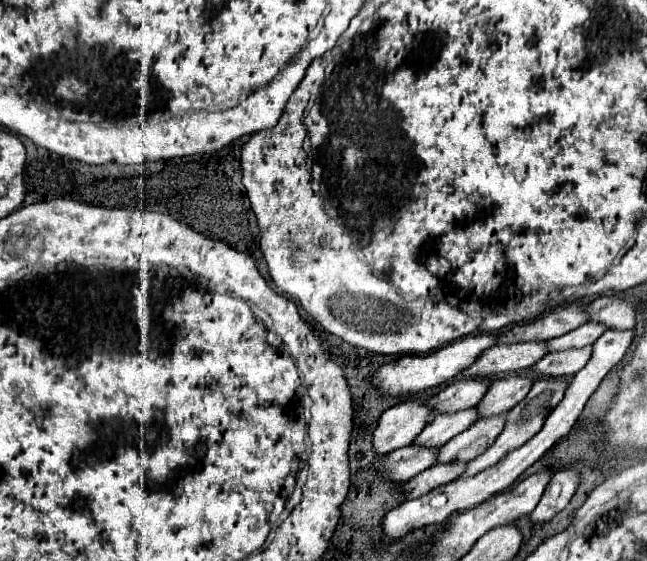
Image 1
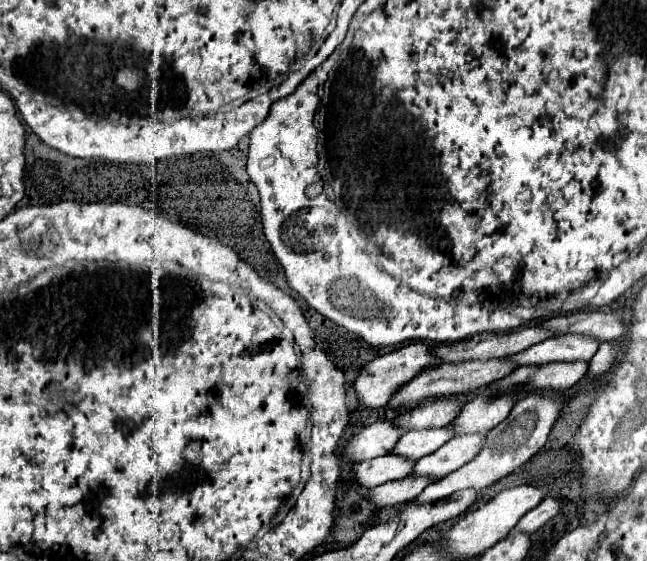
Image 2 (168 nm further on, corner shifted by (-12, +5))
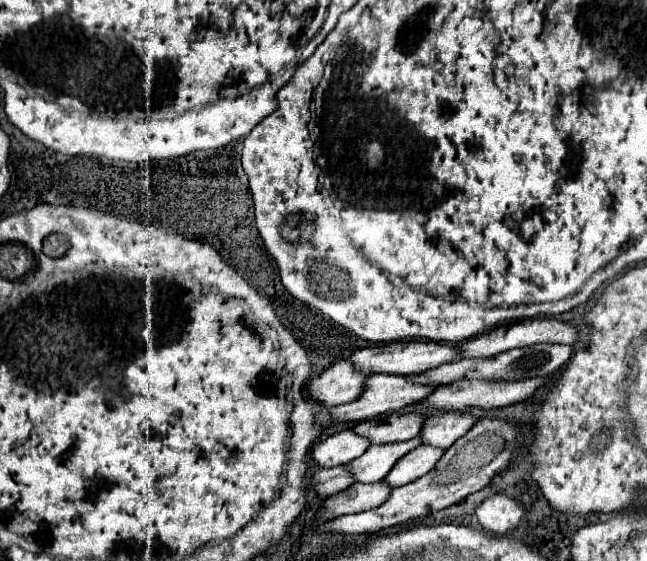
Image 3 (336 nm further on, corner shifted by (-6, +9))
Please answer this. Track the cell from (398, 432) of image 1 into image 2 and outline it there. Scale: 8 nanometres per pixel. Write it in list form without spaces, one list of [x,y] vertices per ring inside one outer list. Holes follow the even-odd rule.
[[[378,421],[354,435],[342,449],[342,457],[350,459],[352,463],[358,463],[386,455],[396,445],[400,435],[400,427],[396,427],[392,421]]]

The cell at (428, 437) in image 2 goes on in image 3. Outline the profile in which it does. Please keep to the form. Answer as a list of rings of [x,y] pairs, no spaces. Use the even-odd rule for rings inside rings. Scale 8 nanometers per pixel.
[[[422,437],[408,439],[406,443],[370,445],[364,451],[364,455],[354,459],[348,467],[354,473],[356,481],[360,481],[360,483],[376,483],[376,481],[386,479],[386,475],[396,465],[396,461],[402,459],[402,455],[416,449],[418,445],[422,445]]]

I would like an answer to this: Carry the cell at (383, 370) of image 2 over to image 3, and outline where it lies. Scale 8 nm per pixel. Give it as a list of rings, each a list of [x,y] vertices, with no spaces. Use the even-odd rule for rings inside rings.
[[[340,361],[326,369],[320,377],[308,381],[308,393],[314,401],[326,407],[344,405],[362,395],[362,385],[366,383],[366,379],[368,375],[356,371],[354,365],[350,365],[348,361]]]

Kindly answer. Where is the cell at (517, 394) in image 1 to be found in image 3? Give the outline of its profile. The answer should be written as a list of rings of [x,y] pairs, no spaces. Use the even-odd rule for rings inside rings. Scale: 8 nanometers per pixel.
[[[438,411],[438,415],[428,415],[420,431],[422,443],[432,447],[450,447],[458,441],[480,417],[474,413],[460,411]]]

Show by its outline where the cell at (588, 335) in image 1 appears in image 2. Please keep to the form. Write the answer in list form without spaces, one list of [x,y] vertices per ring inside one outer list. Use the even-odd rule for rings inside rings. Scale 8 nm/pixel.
[[[562,335],[548,337],[520,353],[508,355],[518,367],[526,365],[546,365],[546,363],[570,363],[570,361],[590,361],[600,343],[596,339],[584,339],[584,335]]]

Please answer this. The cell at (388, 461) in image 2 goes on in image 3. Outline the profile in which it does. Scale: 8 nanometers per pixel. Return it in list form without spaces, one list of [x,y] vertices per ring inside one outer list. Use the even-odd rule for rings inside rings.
[[[338,465],[338,467],[330,467],[330,469],[320,469],[314,475],[312,483],[314,483],[314,489],[318,491],[318,495],[330,497],[330,495],[336,495],[338,491],[344,491],[352,483],[356,483],[356,479],[346,465]]]

